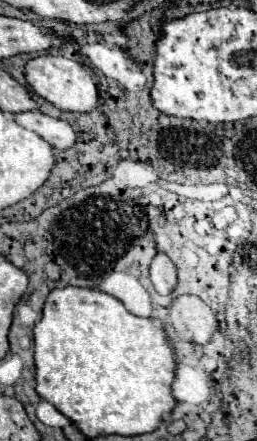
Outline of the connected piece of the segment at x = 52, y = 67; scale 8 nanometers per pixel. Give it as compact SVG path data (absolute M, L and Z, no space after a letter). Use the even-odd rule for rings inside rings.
M51 54L31 58L25 64L25 78L37 96L51 102L55 108L59 108L63 112L81 114L81 112L91 112L97 106L95 82L93 82L89 70L75 60L67 60L63 56L51 56Z

